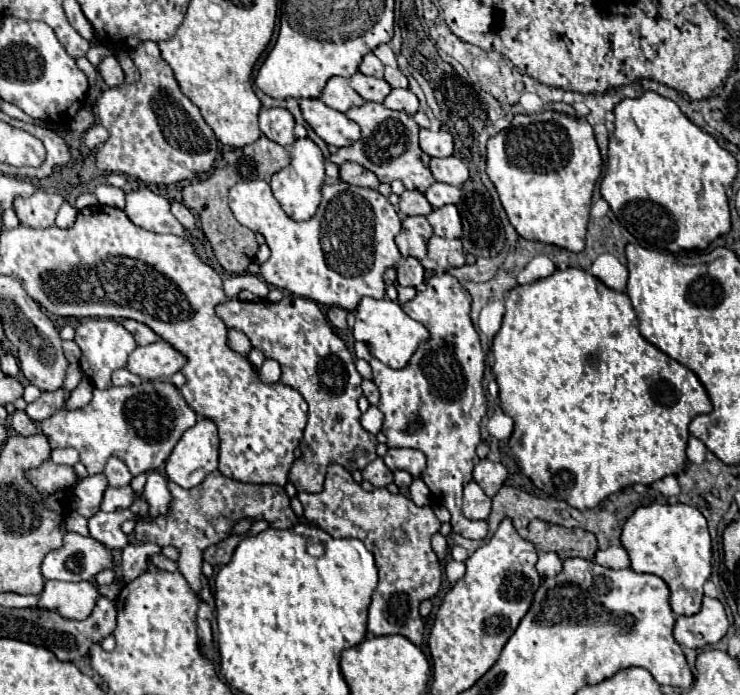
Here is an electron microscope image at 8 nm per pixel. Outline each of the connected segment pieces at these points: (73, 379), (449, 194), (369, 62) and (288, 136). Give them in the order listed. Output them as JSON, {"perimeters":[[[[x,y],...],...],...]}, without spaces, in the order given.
{"perimeters":[[[[68,367],[68,373],[66,373],[66,381],[64,381],[64,389],[74,389],[78,383],[80,383],[80,379],[82,379],[84,375],[82,375],[82,371],[80,371],[80,367],[76,369],[76,367]]],[[[434,183],[424,195],[432,207],[442,207],[448,203],[458,203],[462,197],[462,191],[458,187],[446,185],[446,183]]],[[[368,53],[368,55],[364,55],[364,59],[360,63],[360,73],[372,75],[372,77],[382,77],[384,75],[384,65],[380,63],[380,59],[374,53]]],[[[275,107],[260,109],[258,115],[259,128],[268,139],[276,141],[282,147],[290,147],[294,143],[294,117],[286,108]]]]}

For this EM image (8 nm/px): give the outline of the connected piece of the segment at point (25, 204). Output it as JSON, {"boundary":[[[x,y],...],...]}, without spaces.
{"boundary":[[[40,189],[30,197],[18,197],[14,201],[14,211],[22,225],[46,229],[46,227],[54,225],[56,213],[64,203],[66,203],[66,199],[62,195],[46,193]]]}

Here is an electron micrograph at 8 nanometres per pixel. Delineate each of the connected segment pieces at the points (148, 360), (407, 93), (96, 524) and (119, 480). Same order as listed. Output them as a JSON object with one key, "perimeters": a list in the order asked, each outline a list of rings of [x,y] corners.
{"perimeters":[[[[160,339],[158,343],[136,347],[128,357],[126,369],[140,375],[142,379],[170,379],[186,363],[186,355]]],[[[392,89],[392,93],[384,99],[384,107],[404,111],[408,115],[414,115],[420,109],[418,99],[410,89]]],[[[98,511],[92,517],[88,517],[88,531],[98,541],[104,541],[108,549],[124,549],[128,545],[128,537],[122,533],[122,523],[130,517],[130,511],[114,511],[104,513]]],[[[110,457],[106,467],[104,467],[104,475],[108,477],[110,487],[124,487],[130,483],[132,475],[128,471],[128,467],[124,465],[124,461],[120,461],[118,457]]]]}

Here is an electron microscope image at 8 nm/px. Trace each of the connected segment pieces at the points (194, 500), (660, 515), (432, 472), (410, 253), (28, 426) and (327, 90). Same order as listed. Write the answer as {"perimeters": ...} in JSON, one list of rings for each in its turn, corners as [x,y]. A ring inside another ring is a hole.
{"perimeters":[[[[212,471],[206,475],[206,479],[200,485],[192,489],[184,489],[176,485],[174,481],[168,481],[168,491],[172,493],[168,515],[158,515],[150,521],[144,519],[136,523],[134,539],[138,543],[156,543],[160,547],[166,547],[166,545],[176,547],[180,551],[178,569],[196,593],[202,589],[202,551],[208,545],[214,545],[226,539],[238,521],[264,519],[274,529],[288,529],[298,523],[298,517],[290,507],[290,497],[280,485],[250,485],[250,483],[228,479],[220,471]]],[[[646,505],[646,507],[638,507],[634,511],[634,515],[626,521],[624,529],[622,529],[622,547],[628,551],[630,555],[630,567],[636,573],[652,573],[658,575],[660,579],[666,581],[668,589],[670,589],[670,607],[676,615],[694,615],[700,611],[702,605],[702,585],[708,581],[710,573],[712,573],[712,565],[710,565],[710,533],[706,527],[706,519],[704,515],[690,505]]],[[[450,273],[432,275],[428,279],[428,289],[418,293],[412,301],[402,305],[404,313],[410,315],[414,321],[422,323],[430,337],[418,345],[414,355],[410,357],[408,365],[404,369],[390,369],[382,361],[370,355],[368,347],[364,343],[354,345],[354,353],[360,359],[366,359],[374,371],[374,383],[380,391],[380,403],[378,409],[384,413],[384,425],[382,431],[388,437],[388,447],[412,447],[420,449],[426,455],[426,471],[420,475],[420,479],[428,485],[432,491],[432,497],[444,505],[452,515],[452,531],[466,537],[466,539],[484,539],[488,533],[486,523],[470,521],[462,515],[462,489],[468,481],[472,481],[472,469],[480,461],[476,455],[476,447],[480,443],[480,421],[486,415],[486,395],[482,389],[482,377],[484,377],[484,351],[480,345],[480,337],[470,321],[470,293],[460,285],[460,281]],[[420,421],[420,427],[416,431],[410,431],[408,427]]],[[[406,217],[402,221],[402,229],[396,235],[396,245],[402,257],[422,259],[426,255],[426,243],[432,237],[432,227],[426,217]]],[[[16,411],[12,415],[12,427],[20,435],[36,435],[38,433],[38,425],[24,411]]],[[[332,77],[326,83],[320,99],[328,107],[332,107],[336,111],[342,111],[342,113],[348,111],[354,105],[364,105],[364,99],[350,87],[350,81],[344,79],[344,77]]]]}

